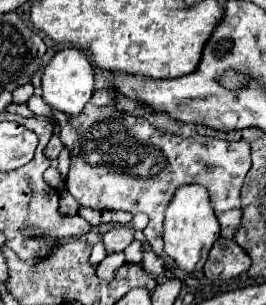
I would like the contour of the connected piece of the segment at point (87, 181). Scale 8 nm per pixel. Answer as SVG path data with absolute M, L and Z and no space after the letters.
M88 104L76 116L54 112L54 118L60 124L60 140L72 156L66 188L80 206L148 214L150 224L146 228L146 238L152 252L162 254L166 202L178 186L202 184L210 192L210 202L222 226L222 236L234 238L240 218L240 188L250 170L248 142L226 142L206 136L182 138L154 128L148 120L132 118L114 106Z

